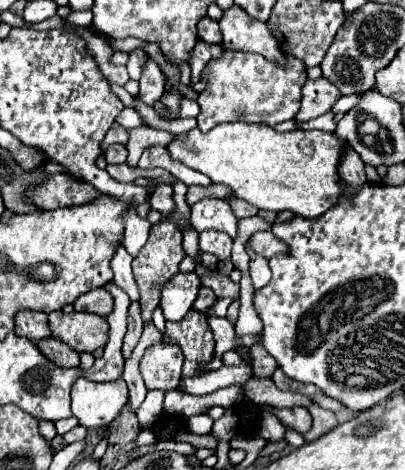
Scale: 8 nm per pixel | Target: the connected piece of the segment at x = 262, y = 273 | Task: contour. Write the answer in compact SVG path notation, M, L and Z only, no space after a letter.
M246 242L246 252L250 256L250 278L254 282L254 288L260 290L270 282L270 268L268 268L268 260L264 256L256 256L256 252L252 252L252 248Z

